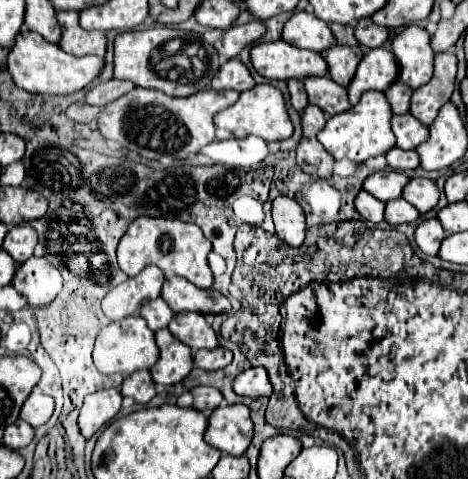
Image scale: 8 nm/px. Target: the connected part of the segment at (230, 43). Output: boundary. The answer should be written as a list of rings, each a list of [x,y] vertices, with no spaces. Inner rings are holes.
[[[250,22],[250,24],[244,24],[244,26],[232,26],[224,34],[224,40],[214,42],[214,48],[220,52],[222,60],[230,60],[230,58],[236,58],[246,46],[256,44],[264,34],[266,34],[266,26],[262,22]]]

